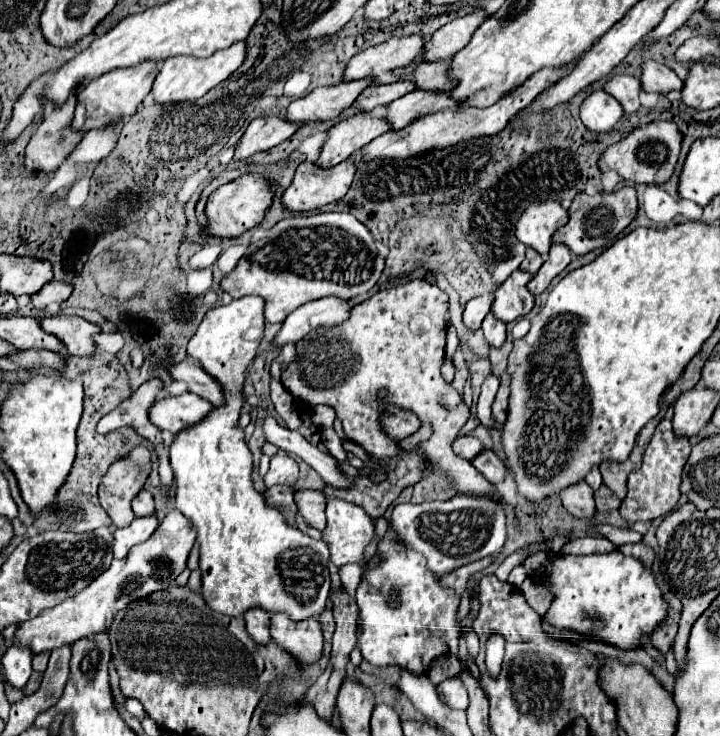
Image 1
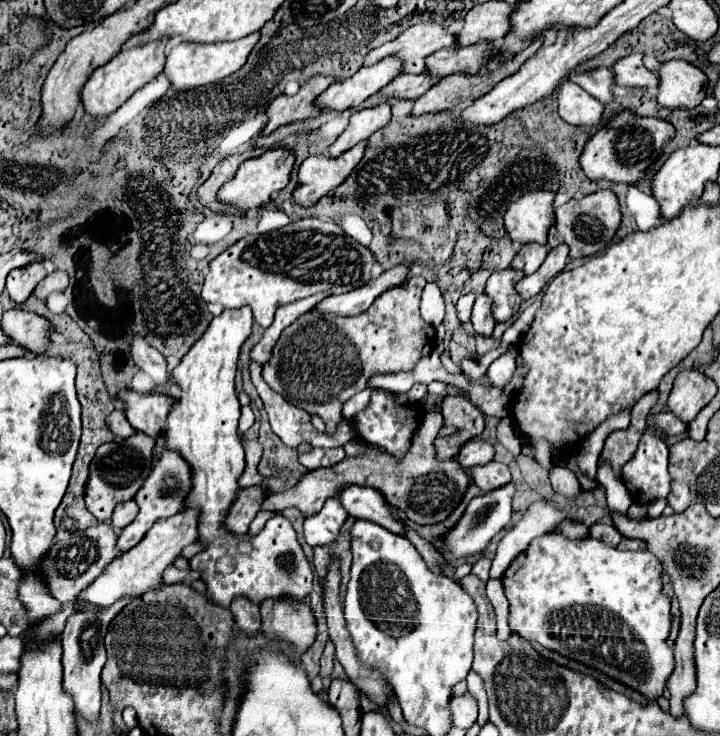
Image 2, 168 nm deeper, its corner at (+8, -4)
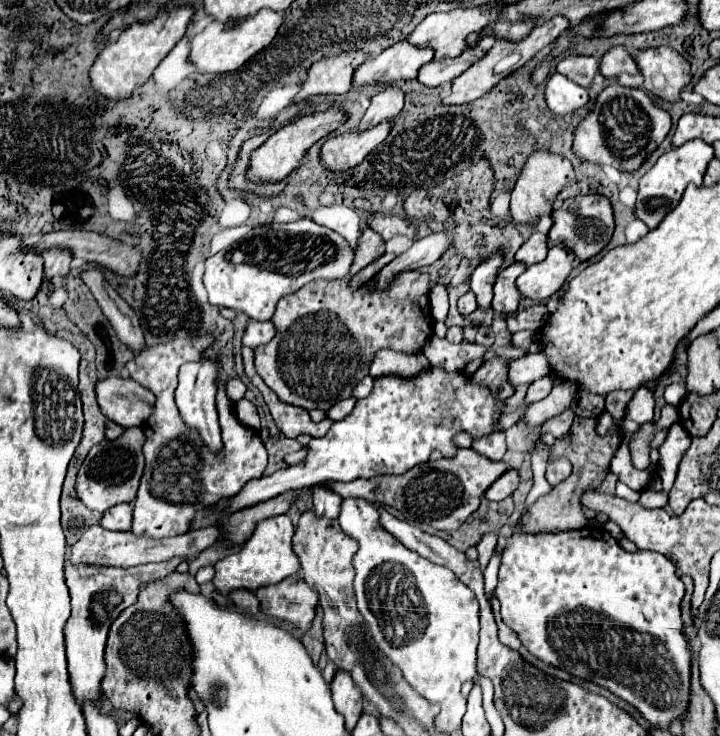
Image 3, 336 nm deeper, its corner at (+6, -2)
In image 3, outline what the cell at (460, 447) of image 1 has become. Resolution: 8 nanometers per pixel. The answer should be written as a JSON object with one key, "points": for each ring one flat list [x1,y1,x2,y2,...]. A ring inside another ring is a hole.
{"points":[[493,433,493,435,483,435,481,439,475,439,471,445,477,453,493,459,493,461,501,461,507,447,505,447,505,435,503,433]]}

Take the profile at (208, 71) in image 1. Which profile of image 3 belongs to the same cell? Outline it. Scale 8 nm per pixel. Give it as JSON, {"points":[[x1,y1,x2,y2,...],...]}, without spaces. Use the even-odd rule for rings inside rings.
{"points":[[259,11,255,17,245,19,241,23,229,25,229,23,209,23,199,35,195,35,189,41,189,63,195,65,197,73,229,73,239,69,245,61,249,61,255,53,259,53,263,47,267,47,273,37,277,35,277,29,283,21,283,13,275,11]]}

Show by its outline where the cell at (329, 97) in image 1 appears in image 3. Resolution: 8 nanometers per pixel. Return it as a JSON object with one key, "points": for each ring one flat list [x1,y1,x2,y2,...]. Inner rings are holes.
{"points":[[399,41,387,47,381,55,367,59,361,67,357,67,353,75,353,85,361,89,373,83,391,85,399,79,415,79,419,67,429,63,431,59,431,49,421,49,407,41]]}

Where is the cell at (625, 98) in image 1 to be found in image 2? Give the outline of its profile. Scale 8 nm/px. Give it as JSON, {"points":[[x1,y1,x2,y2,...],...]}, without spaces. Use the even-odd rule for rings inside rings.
{"points":[[597,67,597,69,587,71,587,73,575,73,573,71,567,75,567,79,577,83,579,87,583,87,589,95,599,99,601,103,613,101,613,93,611,93,613,77,611,77,611,69,607,69,607,67]]}

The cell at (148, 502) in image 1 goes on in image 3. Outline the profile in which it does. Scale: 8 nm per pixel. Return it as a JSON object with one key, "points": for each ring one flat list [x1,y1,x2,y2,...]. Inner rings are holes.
{"points":[[121,503,105,511,101,525,109,531,129,531,133,521,133,505,131,503]]}

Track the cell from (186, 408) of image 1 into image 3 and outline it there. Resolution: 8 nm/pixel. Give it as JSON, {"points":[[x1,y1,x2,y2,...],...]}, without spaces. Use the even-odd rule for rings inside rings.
{"points":[[109,377,99,381,95,391,103,415,121,427,143,425,153,413,155,395,133,379]]}

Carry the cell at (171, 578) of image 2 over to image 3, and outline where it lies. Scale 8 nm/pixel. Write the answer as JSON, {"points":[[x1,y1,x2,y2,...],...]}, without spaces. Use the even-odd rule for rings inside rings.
{"points":[[171,559,165,563,147,563,139,567,97,567,97,565,71,565,65,563,65,581,71,593,71,617,65,625,67,663,71,675,71,687,77,703,83,707,85,701,97,701,101,693,101,679,105,675,105,643,111,623,123,609,137,601,139,589,145,583,167,577,177,569,183,559]]}

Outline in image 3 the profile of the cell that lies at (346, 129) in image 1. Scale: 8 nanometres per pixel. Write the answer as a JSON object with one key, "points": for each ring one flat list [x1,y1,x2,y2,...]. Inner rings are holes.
{"points":[[387,87,385,91,373,95,369,109,365,111,361,123,359,123,359,131,371,129,375,125,379,125,381,121,389,121,395,119,401,109,403,109,403,91,399,87]]}

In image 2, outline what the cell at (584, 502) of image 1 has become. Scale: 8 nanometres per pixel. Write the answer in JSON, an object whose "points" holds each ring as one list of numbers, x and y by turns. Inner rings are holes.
{"points":[[553,467,553,469,549,471,549,481,551,481,553,491,563,493,565,497,571,497,571,499,573,499,575,495,581,493,579,481,577,481,575,473,571,473,571,471,565,469,565,467]]}

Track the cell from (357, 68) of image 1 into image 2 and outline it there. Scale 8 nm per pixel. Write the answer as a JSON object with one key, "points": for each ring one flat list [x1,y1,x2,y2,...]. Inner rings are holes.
{"points":[[417,23,405,29,397,39,373,49,365,57,365,65,375,65,383,57,395,53,403,57,403,73,421,73,425,71,425,57,431,53,455,45,455,33,447,31,441,23]]}

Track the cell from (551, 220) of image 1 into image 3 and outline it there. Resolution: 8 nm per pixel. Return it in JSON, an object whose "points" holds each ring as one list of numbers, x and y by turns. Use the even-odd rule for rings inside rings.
{"points":[[535,151,523,171,521,177,517,179,513,191,511,191,511,217,515,223,519,225,537,225,541,217,549,217,553,211,553,201,557,197,557,193,569,183,573,181,575,173,573,173,573,165,569,163,569,159,549,153,549,151]]}

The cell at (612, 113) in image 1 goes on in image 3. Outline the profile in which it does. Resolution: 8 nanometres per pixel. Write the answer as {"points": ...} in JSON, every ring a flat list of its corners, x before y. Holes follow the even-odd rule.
{"points":[[553,73,545,85,547,107,557,115,571,115,573,111,585,107,589,103,589,91,569,81,567,77]]}

